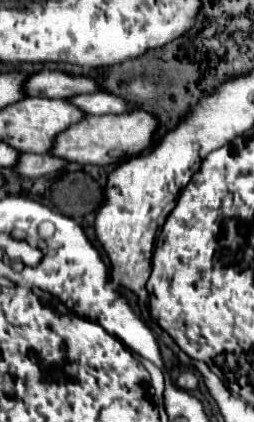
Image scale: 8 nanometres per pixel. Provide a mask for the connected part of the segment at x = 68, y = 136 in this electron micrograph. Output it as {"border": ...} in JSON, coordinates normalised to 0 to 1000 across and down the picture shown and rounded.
{"border":[[[524,258],[476,273],[398,273],[398,277],[327,277],[327,287],[280,296],[217,325],[217,344],[201,367],[240,372],[256,382],[295,382],[319,391],[429,391],[429,386],[484,386],[516,372],[555,367],[594,348],[594,325],[618,306],[618,282],[579,263]]]}

